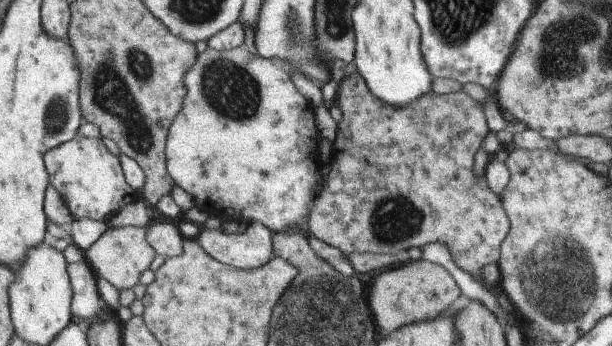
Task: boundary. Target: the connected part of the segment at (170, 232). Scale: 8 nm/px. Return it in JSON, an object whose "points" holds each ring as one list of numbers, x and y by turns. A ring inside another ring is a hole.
{"points":[[159,221,147,228,147,241,154,247,157,254,167,257,179,257,183,255,184,236,175,228,173,223]]}

